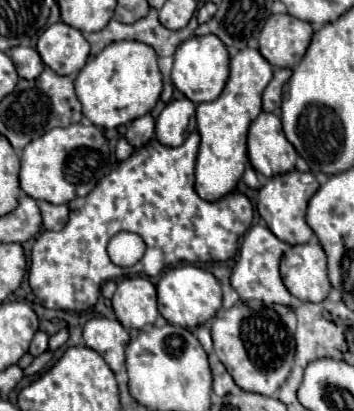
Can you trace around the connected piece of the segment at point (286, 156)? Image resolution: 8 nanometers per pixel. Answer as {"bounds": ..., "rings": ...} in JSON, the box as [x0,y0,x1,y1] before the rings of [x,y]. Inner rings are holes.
{"bounds":[247,113,297,177],"rings":[[[261,113],[251,123],[247,155],[251,167],[265,177],[293,171],[297,159],[293,145],[285,139],[281,119],[273,113]]]}

